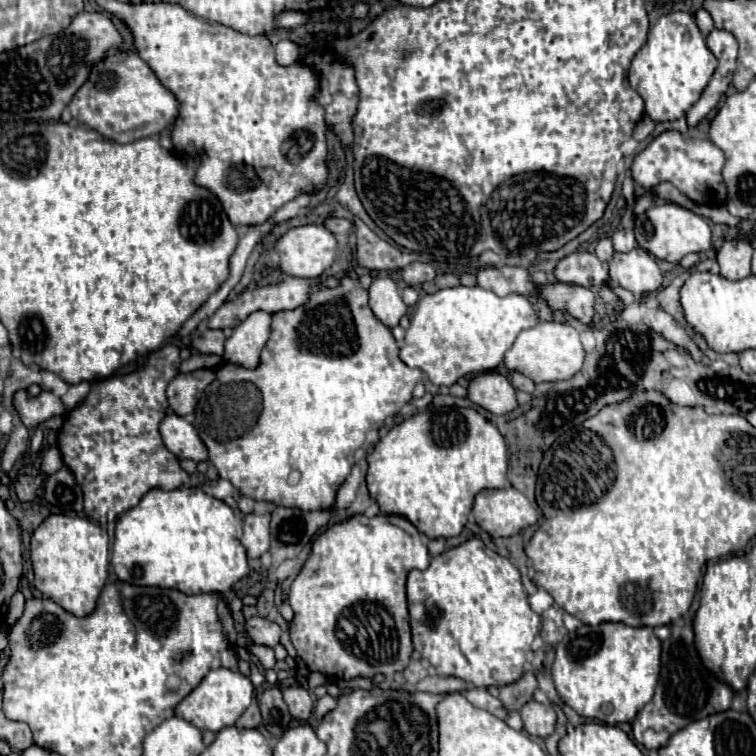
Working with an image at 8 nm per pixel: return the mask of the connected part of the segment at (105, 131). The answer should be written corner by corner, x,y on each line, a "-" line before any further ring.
133,51
109,53
91,67
87,81
69,103
73,119
99,131
103,137
131,143
143,137
157,137
179,115
177,97
157,79
153,69

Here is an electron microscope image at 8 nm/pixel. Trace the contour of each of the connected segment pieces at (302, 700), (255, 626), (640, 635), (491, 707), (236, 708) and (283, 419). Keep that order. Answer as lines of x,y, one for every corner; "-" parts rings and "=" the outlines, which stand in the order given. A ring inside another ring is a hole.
285,687
283,689
283,697
287,701
287,707
289,707
289,713
299,719
299,721
307,721
311,711
313,711
313,699
309,695
309,691
305,687
=
251,617
245,621
245,631
253,639
255,645
267,645
275,647
281,637
281,627
269,619
263,617
=
601,623
597,627
581,625
573,633
567,633
555,651
555,661
551,667
553,683
557,695
573,707
579,715
599,719
603,723
615,725
635,719
639,709
647,705
655,693
661,665
661,643
653,635
651,627
629,627
623,623
=
473,687
473,689
469,689
469,691
463,691
463,695
465,695
471,703
475,703
475,707
485,709
485,711
493,713
493,715
499,717
499,719
507,719
507,717
509,717
509,711
503,707
503,703
501,703
497,697
489,695
487,689
477,689
477,687
=
225,667
209,671
203,681
177,705
175,715
183,717
185,721
191,721
195,727
209,729
209,731
221,731
223,727
235,725
239,715
251,705
253,701
253,683
249,677
245,677
241,671
231,671
=
343,277
339,281
339,285
333,289
329,289
329,287
315,289
313,287
305,305
301,305
297,309
285,309
285,311
271,315
271,335
269,335
267,345
261,351
261,361
257,367
247,369
247,367
227,363
227,361
221,363
215,369
215,381
199,397
195,417
193,417
193,427
199,435
199,439
203,441
203,445
207,447
209,461
215,465
219,477
231,481
233,487
241,495
251,497
255,501
269,501
273,505
297,507
303,511
315,511
315,509
331,511
335,507
337,489
345,483
345,479
353,467
353,455
363,445
367,431
379,429
387,417
397,415
397,411
413,397
413,389
421,379
423,379
423,373
419,369
411,369
399,359
399,347
391,335
391,329
385,327
381,321
375,321
375,315
371,313
371,309
367,305
367,291
361,287
361,283
357,279
-
295,471
301,473
301,479
297,483
295,483

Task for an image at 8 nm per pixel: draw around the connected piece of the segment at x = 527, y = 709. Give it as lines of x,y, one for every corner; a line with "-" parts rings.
529,701
521,709
523,727
533,737
549,737
555,731
555,711
551,705
541,705
537,701

